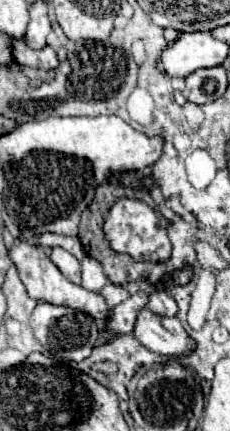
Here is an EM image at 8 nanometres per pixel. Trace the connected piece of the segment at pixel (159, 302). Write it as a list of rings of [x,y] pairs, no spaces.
[[[153,291],[149,295],[147,307],[157,315],[167,315],[167,317],[173,317],[177,313],[177,303],[165,291]]]

